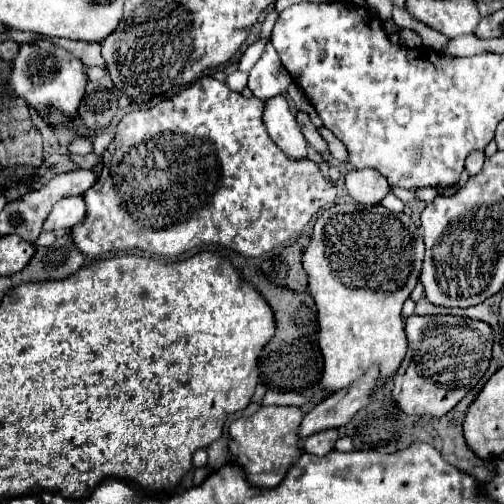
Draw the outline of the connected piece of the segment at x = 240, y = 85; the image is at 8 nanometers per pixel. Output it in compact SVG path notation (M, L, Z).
M237 70L237 72L233 72L233 74L229 74L229 76L227 76L225 84L227 84L231 90L241 92L241 90L247 86L247 78L249 78L249 74L247 74L247 72Z

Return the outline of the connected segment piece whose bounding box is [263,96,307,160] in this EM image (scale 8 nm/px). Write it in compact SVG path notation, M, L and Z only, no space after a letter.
M273 96L267 100L263 122L275 144L281 146L293 160L307 158L307 142L303 140L303 134L299 132L299 126L283 96Z

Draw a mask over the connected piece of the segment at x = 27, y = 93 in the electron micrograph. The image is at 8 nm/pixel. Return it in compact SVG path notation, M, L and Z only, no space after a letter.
M39 40L35 44L21 44L17 56L11 60L11 74L7 80L7 92L23 98L35 112L47 116L49 110L63 112L71 120L77 116L79 104L85 94L87 70L83 62L65 48Z

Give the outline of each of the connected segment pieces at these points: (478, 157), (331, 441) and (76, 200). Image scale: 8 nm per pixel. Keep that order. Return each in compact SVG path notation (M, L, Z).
M471 152L465 160L465 168L471 176L475 176L481 168L483 168L483 162L485 162L485 154L483 152Z
M323 430L323 432L317 432L317 434L309 436L309 438L305 438L305 440L303 440L303 446L305 446L305 450L311 452L311 454L325 456L325 454L329 454L329 452L333 450L337 438L339 438L337 430Z
M67 196L53 206L43 230L69 230L75 224L79 224L83 216L85 216L83 196Z

